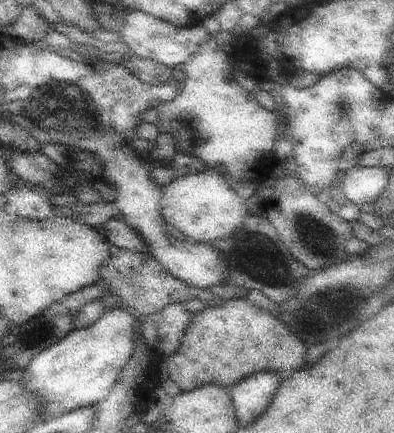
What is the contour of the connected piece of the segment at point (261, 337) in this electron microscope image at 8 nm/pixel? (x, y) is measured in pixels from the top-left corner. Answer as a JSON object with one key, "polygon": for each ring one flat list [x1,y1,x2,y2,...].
{"polygon":[[246,298,221,300,211,306,205,305,203,311,194,313,193,322,188,326,176,353,170,359,162,360,163,370,169,374,182,392,192,392,193,389,206,384,224,386,231,391,244,378,261,371,277,373,282,380,285,380,296,370,308,366,306,344,296,334,293,334,277,315,274,315,273,309,256,307]]}

